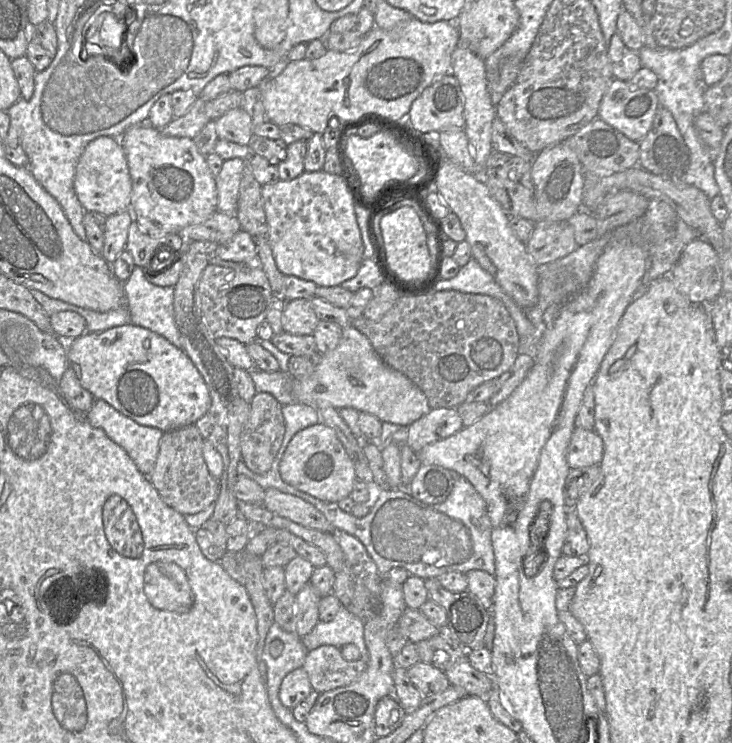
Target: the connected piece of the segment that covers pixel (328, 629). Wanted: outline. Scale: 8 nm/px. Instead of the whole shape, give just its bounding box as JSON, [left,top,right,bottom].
[301,605,369,661]

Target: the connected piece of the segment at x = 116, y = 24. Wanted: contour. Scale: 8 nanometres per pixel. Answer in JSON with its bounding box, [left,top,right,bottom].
[99,13,131,65]

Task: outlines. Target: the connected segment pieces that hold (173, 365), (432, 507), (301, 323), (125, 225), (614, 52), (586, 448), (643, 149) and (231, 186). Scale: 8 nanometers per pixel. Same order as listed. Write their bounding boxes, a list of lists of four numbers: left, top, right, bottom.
[[67,323,211,432],[237,402,496,580],[281,298,320,335],[101,209,134,264],[609,32,642,81],[567,428,603,469],[638,106,689,182],[215,158,246,214]]

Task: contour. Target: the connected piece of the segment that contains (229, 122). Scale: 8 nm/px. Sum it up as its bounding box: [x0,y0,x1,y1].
[215,108,254,145]

